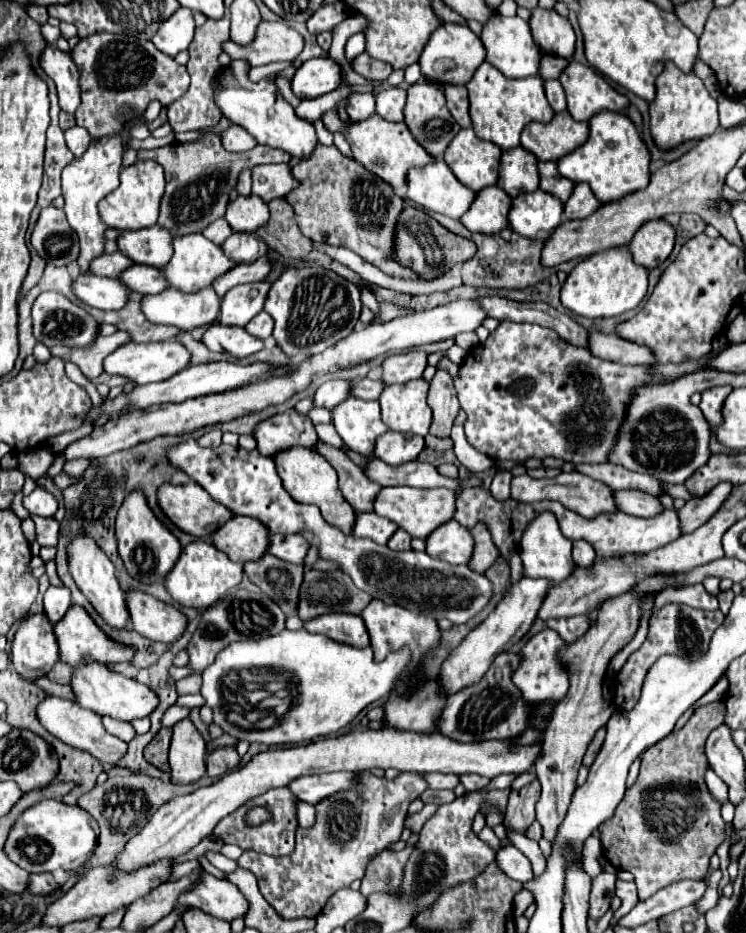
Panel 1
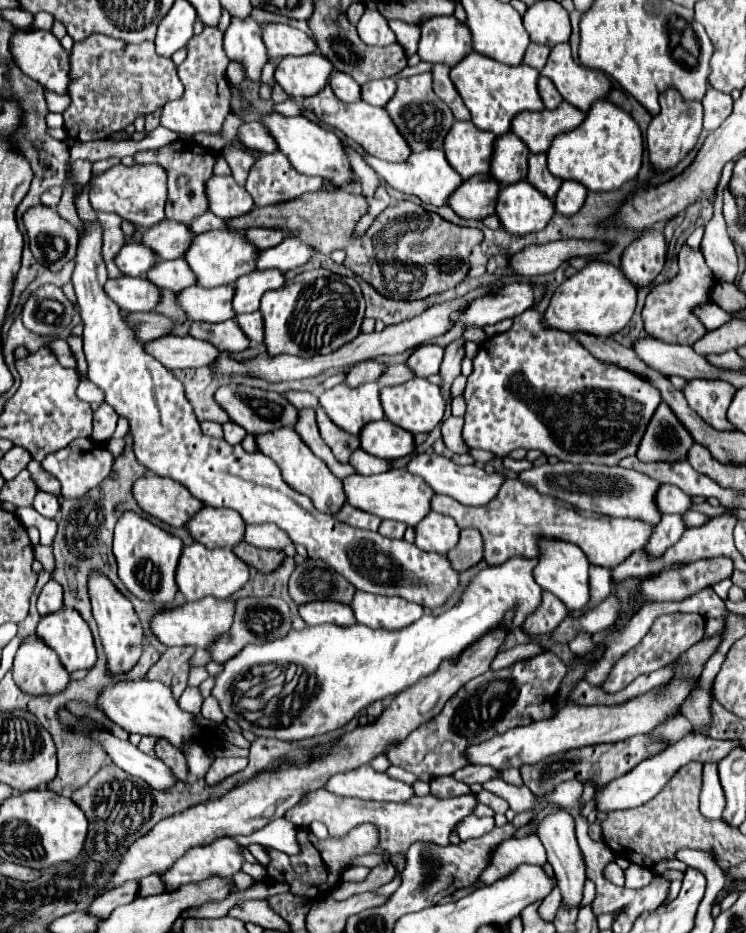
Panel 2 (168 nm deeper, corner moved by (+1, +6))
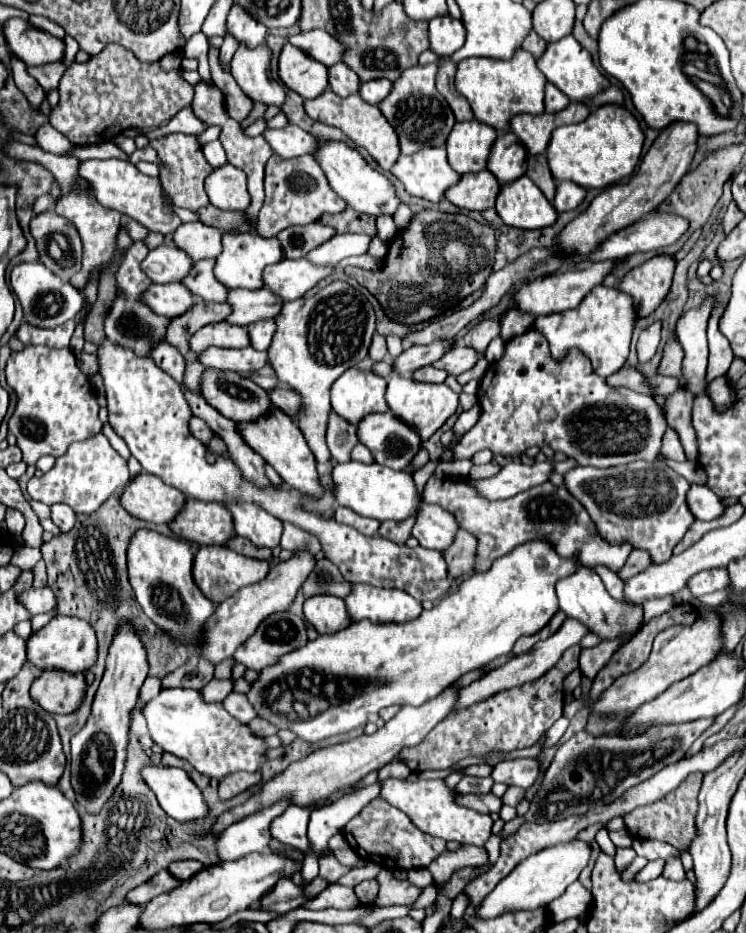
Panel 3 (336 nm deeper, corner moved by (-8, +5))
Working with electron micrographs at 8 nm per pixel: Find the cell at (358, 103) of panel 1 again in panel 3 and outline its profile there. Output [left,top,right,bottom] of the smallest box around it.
[329,63,359,97]

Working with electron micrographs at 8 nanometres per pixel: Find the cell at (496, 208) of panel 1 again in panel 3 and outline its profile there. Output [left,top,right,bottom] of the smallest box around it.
[445,171,499,211]

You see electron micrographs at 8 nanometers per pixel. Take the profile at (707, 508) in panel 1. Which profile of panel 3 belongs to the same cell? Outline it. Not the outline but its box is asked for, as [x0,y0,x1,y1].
[617,549,651,579]

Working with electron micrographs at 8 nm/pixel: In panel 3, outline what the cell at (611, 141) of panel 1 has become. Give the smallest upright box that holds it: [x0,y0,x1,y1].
[545,105,645,189]

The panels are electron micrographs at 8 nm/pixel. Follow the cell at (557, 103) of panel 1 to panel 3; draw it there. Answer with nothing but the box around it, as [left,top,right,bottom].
[545,83,569,113]

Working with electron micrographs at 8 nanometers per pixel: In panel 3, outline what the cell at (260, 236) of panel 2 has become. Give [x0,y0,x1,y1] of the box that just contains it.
[277,223,335,259]

